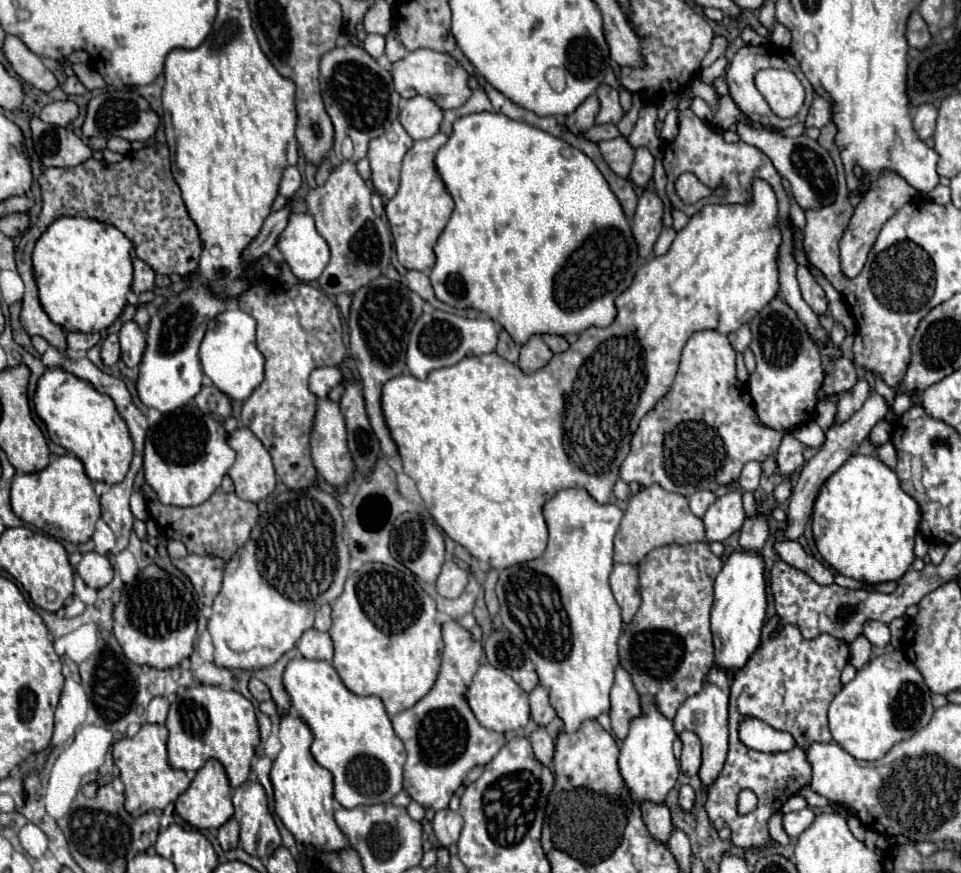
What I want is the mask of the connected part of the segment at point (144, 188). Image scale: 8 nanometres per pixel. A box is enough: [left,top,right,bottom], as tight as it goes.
[15,143,201,351]

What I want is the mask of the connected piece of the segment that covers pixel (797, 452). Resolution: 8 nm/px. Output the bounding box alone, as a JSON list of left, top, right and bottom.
[777,433,805,477]

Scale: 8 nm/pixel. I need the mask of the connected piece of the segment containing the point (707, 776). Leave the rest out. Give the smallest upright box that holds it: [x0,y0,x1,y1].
[673,667,729,789]

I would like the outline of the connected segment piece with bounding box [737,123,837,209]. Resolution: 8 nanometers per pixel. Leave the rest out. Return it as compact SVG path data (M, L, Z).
M743 123L737 125L737 133L739 133L741 141L761 149L771 159L771 163L775 165L779 175L789 179L793 197L803 209L815 209L817 205L829 205L833 201L835 191L837 191L835 165L833 165L831 155L817 141L809 139L807 135L789 139L789 137L783 137L783 135L767 131L767 129L751 129L749 125L743 125Z

